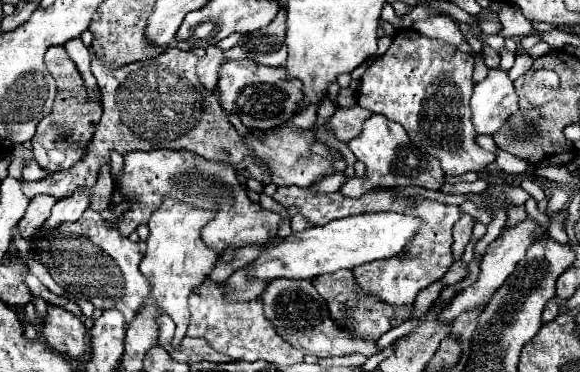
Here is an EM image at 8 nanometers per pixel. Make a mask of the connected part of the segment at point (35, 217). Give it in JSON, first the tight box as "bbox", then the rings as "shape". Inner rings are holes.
{"bbox":[18,195,58,239],"shape":[[[36,195],[28,209],[26,209],[26,215],[20,219],[18,223],[18,229],[20,229],[20,235],[24,239],[28,239],[36,227],[40,227],[48,217],[50,217],[50,211],[52,211],[52,205],[56,203],[58,199],[56,197],[50,197],[50,195]]]}

